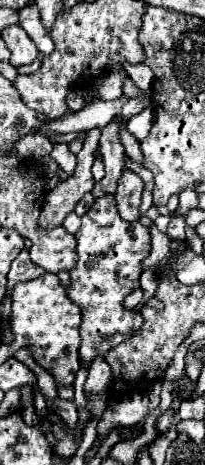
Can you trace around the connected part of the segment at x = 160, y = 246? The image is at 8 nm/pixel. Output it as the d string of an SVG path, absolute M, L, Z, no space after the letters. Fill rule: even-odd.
M152 221L150 226L151 233L151 254L145 260L143 260L143 271L150 267L156 267L159 262L164 259L170 253L170 240L166 234L162 233Z

